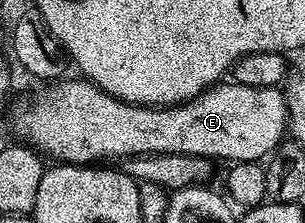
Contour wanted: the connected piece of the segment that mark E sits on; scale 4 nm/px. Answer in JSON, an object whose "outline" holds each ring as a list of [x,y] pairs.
{"outline":[[[87,80],[68,81],[61,81],[53,85],[56,86],[53,90],[38,95],[16,118],[21,132],[29,138],[27,141],[41,155],[64,164],[100,164],[105,161],[103,158],[123,160],[133,154],[197,154],[199,158],[225,158],[228,164],[260,162],[267,159],[286,138],[287,104],[283,93],[274,86],[243,86],[224,80],[209,86],[197,98],[183,102],[181,106],[157,108],[123,102]]]}

